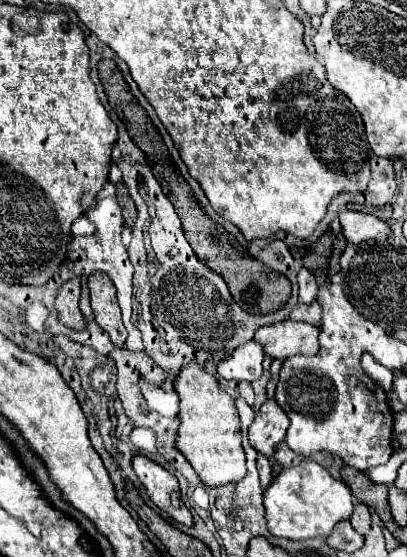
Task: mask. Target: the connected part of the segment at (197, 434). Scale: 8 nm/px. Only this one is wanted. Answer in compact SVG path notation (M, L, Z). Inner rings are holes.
M192 360L178 370L174 390L180 396L176 450L184 454L206 486L222 486L242 480L246 476L246 458L240 444L240 420L234 398L220 388L220 382L208 374L198 360Z

